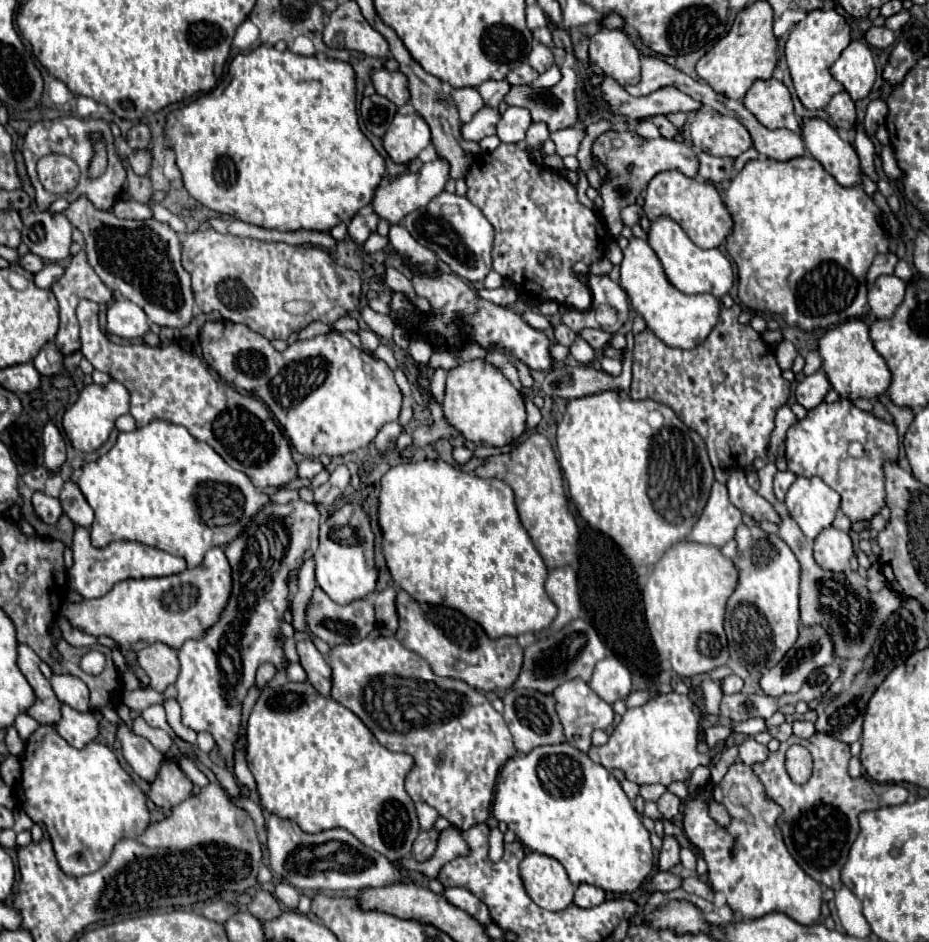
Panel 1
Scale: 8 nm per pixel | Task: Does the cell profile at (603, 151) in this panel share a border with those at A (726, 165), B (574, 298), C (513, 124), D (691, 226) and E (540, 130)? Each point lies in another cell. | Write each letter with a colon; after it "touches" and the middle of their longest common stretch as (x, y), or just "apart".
A: touches (698, 164)
B: touches (604, 225)
C: apart
D: touches (668, 170)
E: apart

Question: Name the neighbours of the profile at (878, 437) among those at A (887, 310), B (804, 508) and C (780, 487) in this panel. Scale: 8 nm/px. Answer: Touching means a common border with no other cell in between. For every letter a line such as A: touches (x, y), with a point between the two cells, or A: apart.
A: apart
B: touches (825, 484)
C: touches (792, 472)

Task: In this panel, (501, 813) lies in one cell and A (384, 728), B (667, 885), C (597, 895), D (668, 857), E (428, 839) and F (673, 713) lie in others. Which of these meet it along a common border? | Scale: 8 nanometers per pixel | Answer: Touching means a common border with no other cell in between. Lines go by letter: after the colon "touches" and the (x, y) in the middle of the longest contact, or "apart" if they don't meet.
A: touches (496, 780)
B: touches (649, 877)
C: touches (597, 886)
D: touches (655, 860)
E: apart
F: touches (597, 762)

